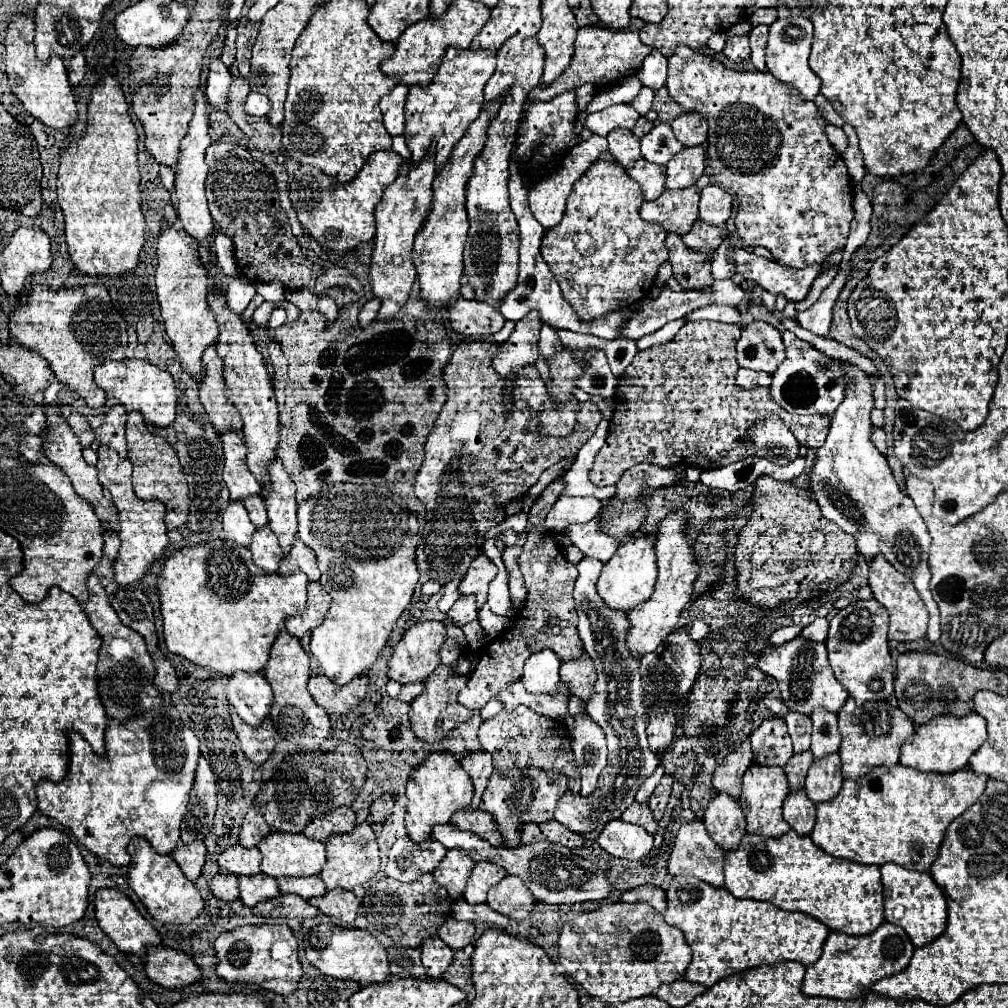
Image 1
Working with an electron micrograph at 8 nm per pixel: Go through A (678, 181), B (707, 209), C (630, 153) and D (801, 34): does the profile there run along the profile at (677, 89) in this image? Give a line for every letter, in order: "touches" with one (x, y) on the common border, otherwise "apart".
A: touches (706, 155)
B: touches (724, 188)
C: apart
D: touches (790, 85)

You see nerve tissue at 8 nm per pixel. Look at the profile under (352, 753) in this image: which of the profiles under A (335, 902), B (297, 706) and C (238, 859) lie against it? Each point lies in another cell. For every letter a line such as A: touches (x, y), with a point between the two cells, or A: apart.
A: apart
B: touches (308, 748)
C: touches (247, 846)

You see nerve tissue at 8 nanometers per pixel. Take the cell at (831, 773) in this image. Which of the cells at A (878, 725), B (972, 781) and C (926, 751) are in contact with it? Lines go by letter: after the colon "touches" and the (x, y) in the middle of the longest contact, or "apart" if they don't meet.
A: touches (840, 765)
B: touches (834, 796)
C: apart

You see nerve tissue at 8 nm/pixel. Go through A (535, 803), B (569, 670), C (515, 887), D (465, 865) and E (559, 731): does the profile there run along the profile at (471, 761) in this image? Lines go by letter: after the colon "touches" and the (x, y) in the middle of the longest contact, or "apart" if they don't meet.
A: touches (485, 787)
B: apart
C: apart
D: apart
E: touches (490, 755)

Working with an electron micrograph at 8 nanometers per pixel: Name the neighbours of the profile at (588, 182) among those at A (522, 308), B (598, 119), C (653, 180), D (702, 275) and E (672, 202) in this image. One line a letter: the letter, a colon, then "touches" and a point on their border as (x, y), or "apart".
A: touches (561, 289)
B: apart
C: touches (636, 183)
D: touches (666, 246)
E: touches (650, 222)

